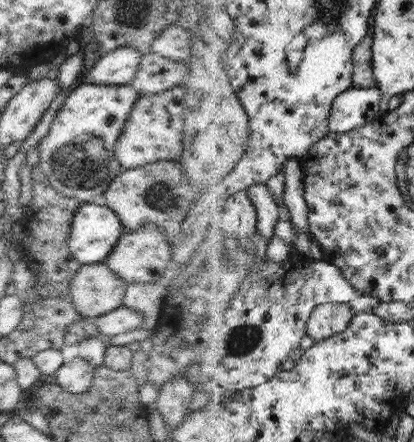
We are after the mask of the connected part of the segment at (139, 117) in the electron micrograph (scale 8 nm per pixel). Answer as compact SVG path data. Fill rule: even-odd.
M182 82L164 92L155 95L142 95L136 99L115 144L115 155L122 170L164 160L178 160L181 157L183 122L187 107L185 96L186 82Z

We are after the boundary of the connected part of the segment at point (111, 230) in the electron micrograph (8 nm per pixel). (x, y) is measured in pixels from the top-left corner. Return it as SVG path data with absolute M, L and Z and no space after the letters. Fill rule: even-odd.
M82 203L74 214L69 250L82 265L104 263L124 230L108 206Z

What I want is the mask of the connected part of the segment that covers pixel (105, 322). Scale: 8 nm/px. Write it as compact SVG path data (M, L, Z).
M124 304L110 313L93 319L96 328L107 338L139 329L142 326L142 320L144 320L144 317L138 311L132 311Z

